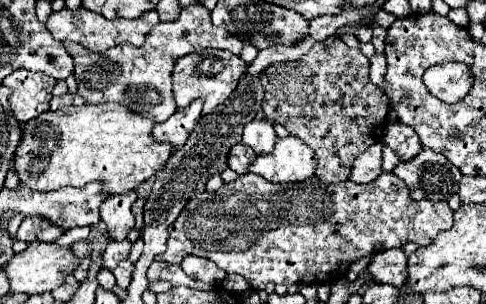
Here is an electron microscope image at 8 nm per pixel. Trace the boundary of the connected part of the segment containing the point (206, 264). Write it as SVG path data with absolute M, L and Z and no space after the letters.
M187 256L181 262L181 268L185 270L187 276L191 276L193 280L201 280L205 284L219 284L227 276L223 270L215 266L215 262L207 258L199 258L199 256Z

